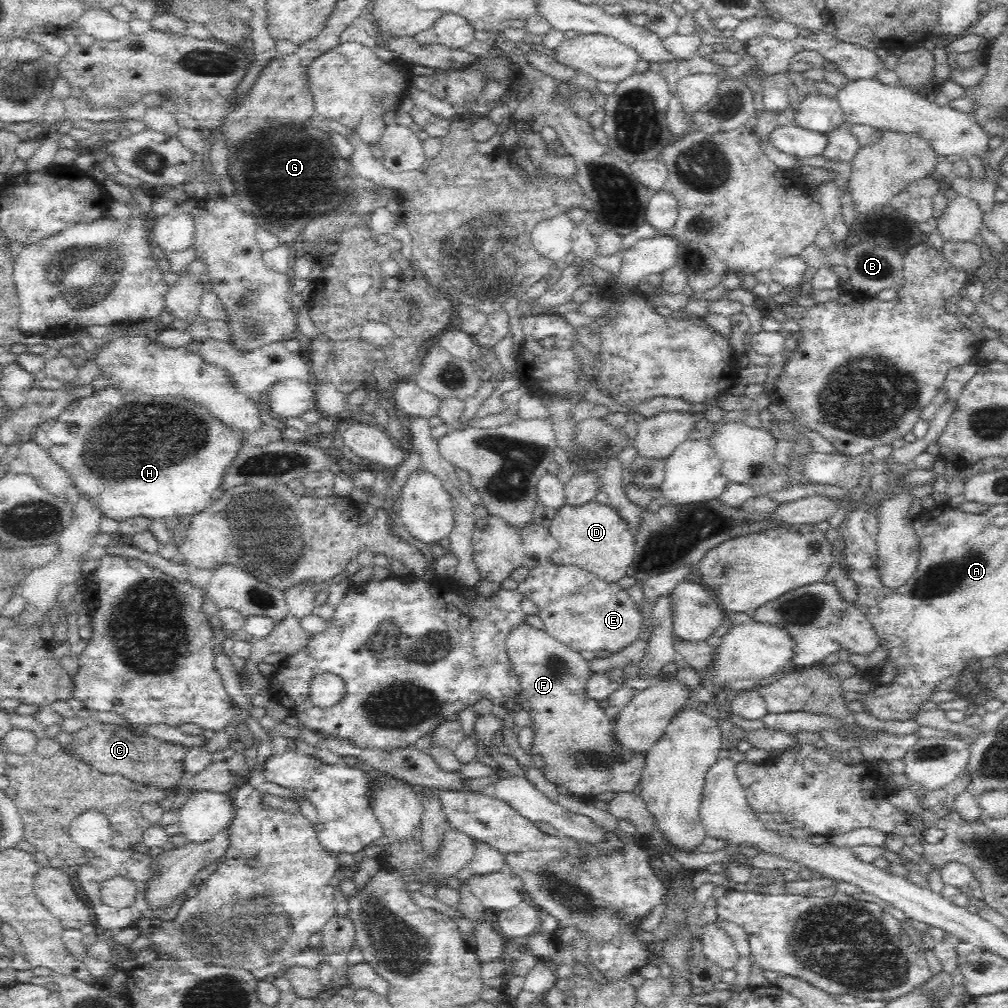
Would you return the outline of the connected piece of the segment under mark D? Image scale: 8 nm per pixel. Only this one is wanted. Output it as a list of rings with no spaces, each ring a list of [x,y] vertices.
[[[588,502],[582,505],[563,505],[548,527],[558,542],[558,549],[551,554],[556,563],[575,564],[596,573],[600,579],[617,583],[627,576],[635,555],[635,536],[631,526],[610,505]]]

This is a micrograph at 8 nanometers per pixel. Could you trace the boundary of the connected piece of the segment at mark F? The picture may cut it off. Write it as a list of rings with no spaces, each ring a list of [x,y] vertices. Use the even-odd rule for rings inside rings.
[[[530,625],[511,631],[505,645],[521,684],[516,701],[531,718],[528,727],[534,740],[528,752],[532,757],[542,758],[544,766],[539,769],[544,778],[580,797],[634,790],[641,782],[646,753],[629,754],[616,739],[616,717],[607,716],[598,701],[588,696],[588,680],[594,673],[589,661],[547,632]]]

